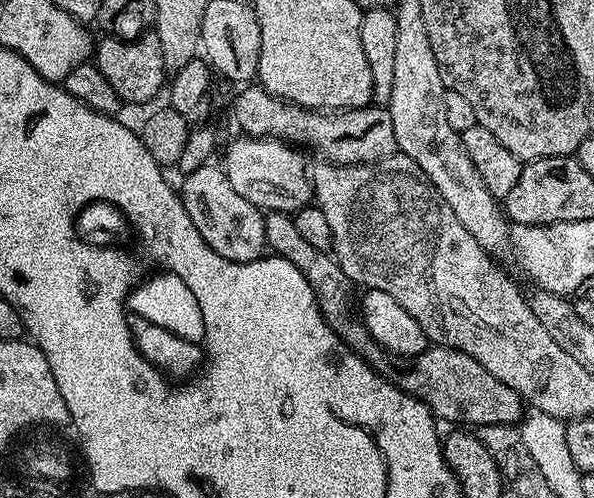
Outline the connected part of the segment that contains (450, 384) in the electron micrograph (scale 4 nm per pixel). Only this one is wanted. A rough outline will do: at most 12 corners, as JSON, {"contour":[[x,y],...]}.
{"contour":[[289,213],[264,243],[314,290],[326,326],[452,426],[521,423],[525,401],[456,348],[394,356],[366,330],[352,279]]}

